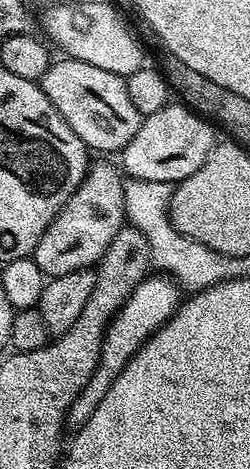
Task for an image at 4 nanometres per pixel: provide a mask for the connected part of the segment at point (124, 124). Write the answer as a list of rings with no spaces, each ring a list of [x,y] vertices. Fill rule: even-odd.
[[[74,57],[61,60],[55,60],[48,71],[44,71],[40,82],[44,95],[66,120],[68,127],[80,135],[87,150],[99,149],[102,155],[117,154],[132,135],[136,135],[143,118],[128,99],[126,78],[112,75],[112,71],[103,71],[101,67],[92,67],[92,63],[84,63]]]

